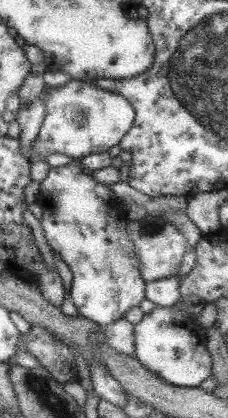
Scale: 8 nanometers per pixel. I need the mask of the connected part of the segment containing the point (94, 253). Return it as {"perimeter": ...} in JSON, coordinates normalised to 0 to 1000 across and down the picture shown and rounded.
{"perimeter":[[[316,378],[307,390],[211,407],[202,426],[175,435],[158,483],[180,495],[171,524],[202,581],[228,603],[289,632],[316,656],[303,703],[338,739],[338,754],[390,763],[434,780],[482,778],[539,758],[544,746],[605,732],[632,715],[636,672],[605,646],[605,620],[579,610],[579,579],[557,560],[553,493],[500,481],[474,445],[368,419],[346,383]]]}

